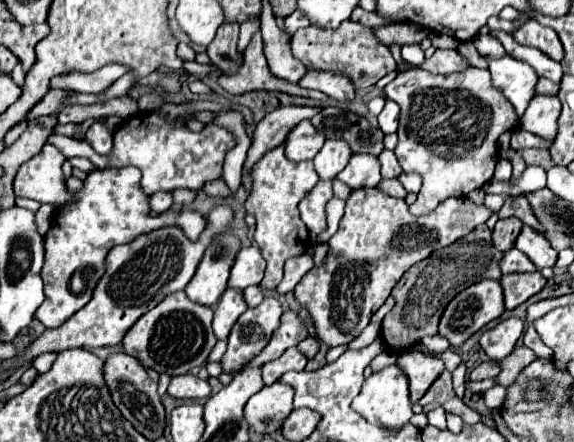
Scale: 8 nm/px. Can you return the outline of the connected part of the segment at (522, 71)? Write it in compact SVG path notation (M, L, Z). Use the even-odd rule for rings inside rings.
M510 56L490 60L490 72L492 72L492 86L498 88L504 94L504 98L514 106L520 130L522 114L526 112L526 106L534 96L534 86L538 80L536 72L528 64L518 62Z

